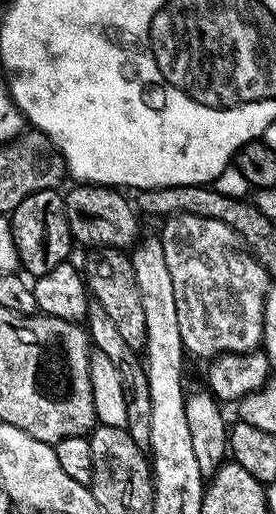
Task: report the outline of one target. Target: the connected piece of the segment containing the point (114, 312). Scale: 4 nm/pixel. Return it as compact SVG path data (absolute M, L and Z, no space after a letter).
M99 246L88 251L83 265L83 277L89 294L92 299L101 305L103 312L111 316L111 321L115 323L115 328L120 332L123 341L127 343L127 348L138 352L144 351L147 340L147 320L143 316L143 296L139 296L139 284L135 284L135 268L133 259L125 250L116 250L113 246Z

